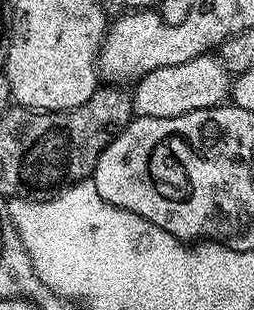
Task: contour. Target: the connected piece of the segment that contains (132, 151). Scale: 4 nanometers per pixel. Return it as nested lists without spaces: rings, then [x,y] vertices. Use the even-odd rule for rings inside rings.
[[[134,117],[130,124],[115,135],[114,138],[106,144],[102,154],[98,156],[98,162],[92,174],[92,180],[96,191],[108,203],[112,203],[118,209],[127,209],[144,219],[148,219],[156,227],[162,229],[162,215],[148,215],[148,151],[154,147],[156,137],[162,135],[162,117]],[[158,125],[158,131],[152,127]]]

